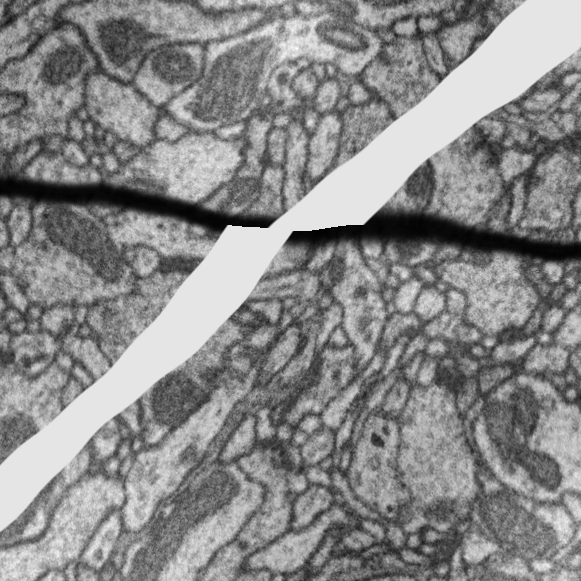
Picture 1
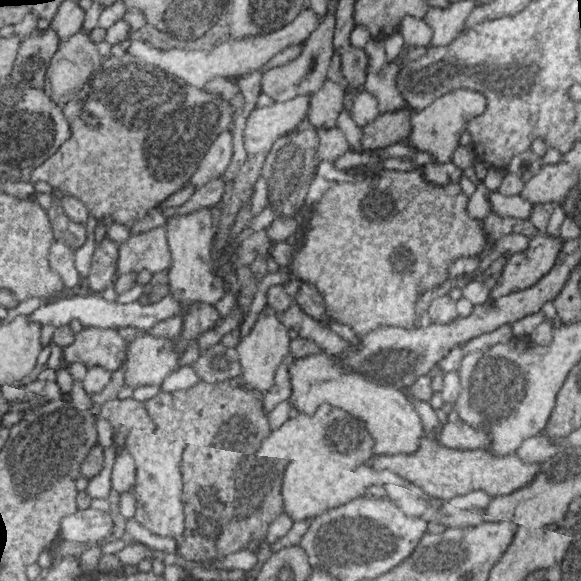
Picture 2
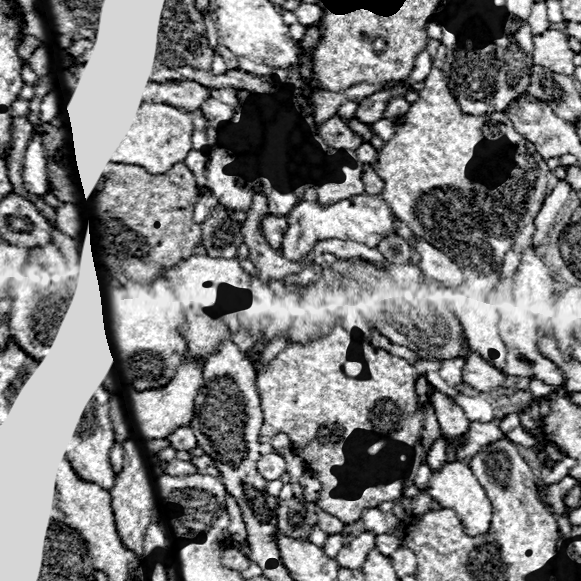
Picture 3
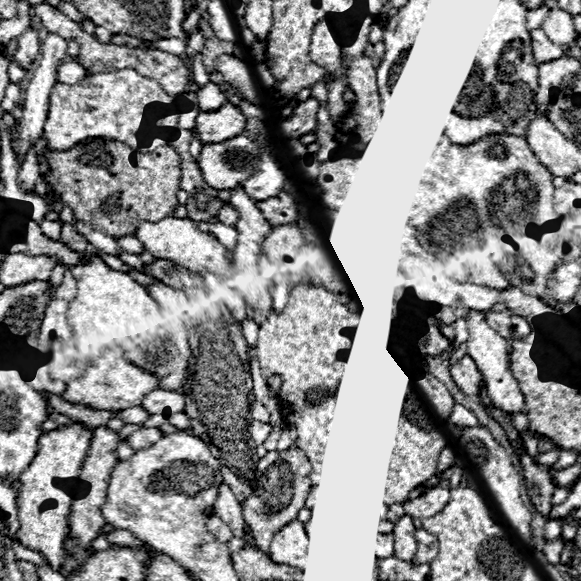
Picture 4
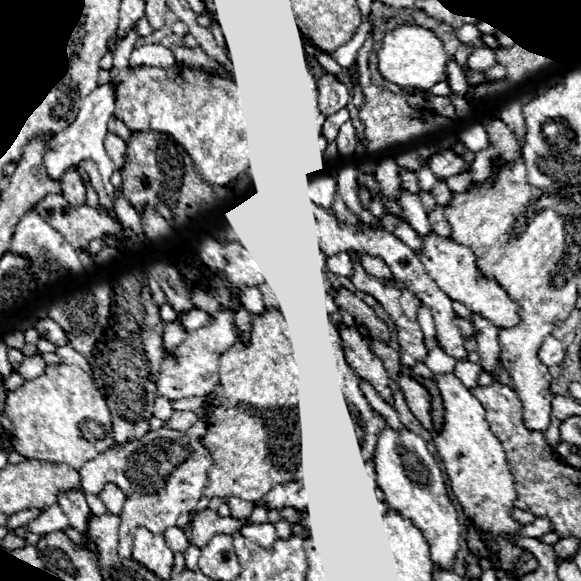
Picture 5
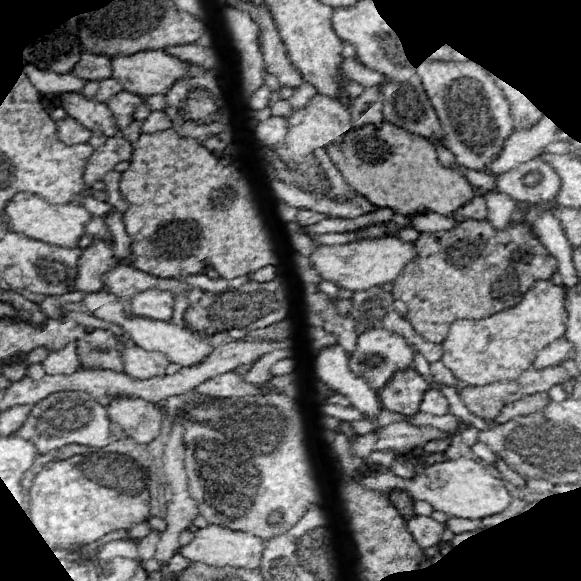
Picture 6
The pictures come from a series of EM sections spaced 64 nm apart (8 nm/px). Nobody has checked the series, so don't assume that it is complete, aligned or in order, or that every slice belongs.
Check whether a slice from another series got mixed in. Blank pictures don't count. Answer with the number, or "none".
none

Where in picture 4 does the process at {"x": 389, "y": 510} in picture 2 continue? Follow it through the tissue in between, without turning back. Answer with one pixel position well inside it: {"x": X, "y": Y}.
{"x": 13, "y": 319}

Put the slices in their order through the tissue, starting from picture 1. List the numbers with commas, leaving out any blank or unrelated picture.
1, 5, 4, 6, 3, 2

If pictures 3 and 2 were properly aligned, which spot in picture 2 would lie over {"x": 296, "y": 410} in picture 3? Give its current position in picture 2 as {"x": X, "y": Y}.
{"x": 380, "y": 292}

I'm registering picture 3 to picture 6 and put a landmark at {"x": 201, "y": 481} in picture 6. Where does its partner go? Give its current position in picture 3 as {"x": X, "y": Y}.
{"x": 528, "y": 202}

